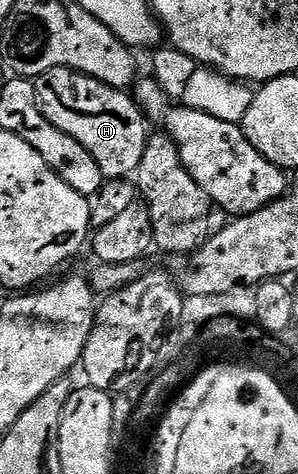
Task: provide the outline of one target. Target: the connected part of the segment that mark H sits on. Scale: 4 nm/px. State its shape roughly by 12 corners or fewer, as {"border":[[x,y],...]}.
{"border":[[73,69],[35,78],[42,115],[105,179],[142,163],[140,106]]}

